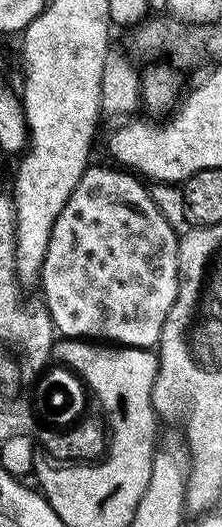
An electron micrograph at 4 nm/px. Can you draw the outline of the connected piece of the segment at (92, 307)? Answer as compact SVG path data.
M88 166L81 181L77 181L77 189L73 189L69 201L65 201L65 209L61 209L53 225L49 249L45 253L41 272L42 302L60 336L110 341L136 349L154 348L161 337L161 325L165 325L165 317L169 317L169 309L173 309L173 301L177 301L177 231L171 228L154 197L134 174L111 167Z

